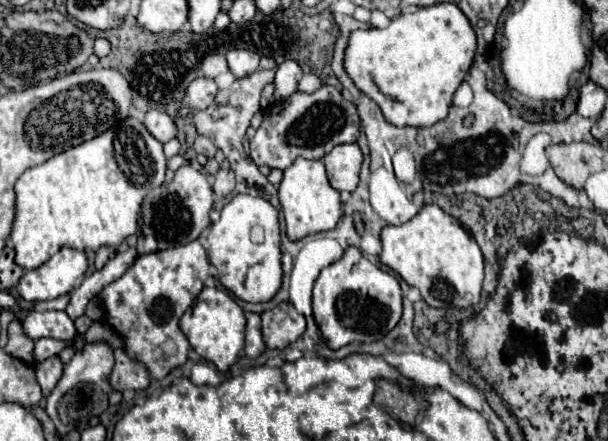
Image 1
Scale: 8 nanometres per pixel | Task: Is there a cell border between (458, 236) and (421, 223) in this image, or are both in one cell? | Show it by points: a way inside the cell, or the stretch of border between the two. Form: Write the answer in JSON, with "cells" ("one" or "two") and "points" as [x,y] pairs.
{"cells":"one","points":[[437,236]]}

